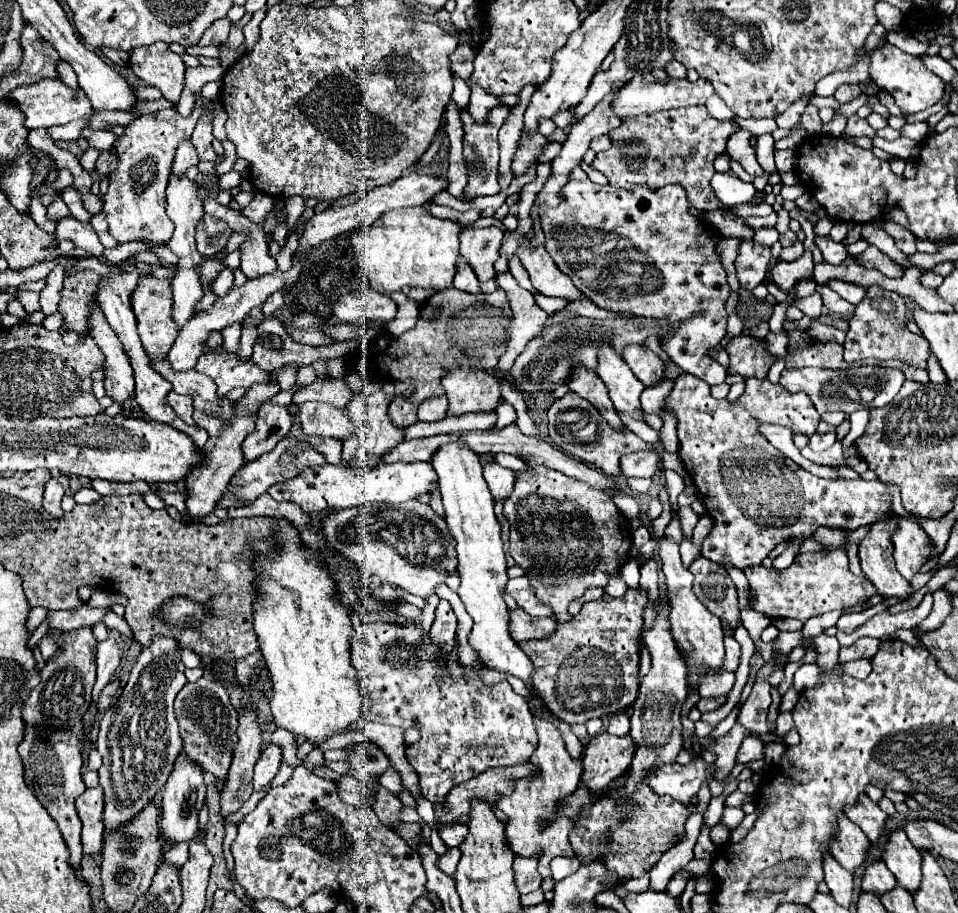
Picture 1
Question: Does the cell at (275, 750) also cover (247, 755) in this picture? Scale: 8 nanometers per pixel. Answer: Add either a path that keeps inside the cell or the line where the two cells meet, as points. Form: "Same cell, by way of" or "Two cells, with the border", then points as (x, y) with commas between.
Two cells, with the border (254, 791), (254, 785), (252, 782), (252, 778), (254, 775), (254, 766), (257, 764), (257, 761), (261, 756), (262, 748)

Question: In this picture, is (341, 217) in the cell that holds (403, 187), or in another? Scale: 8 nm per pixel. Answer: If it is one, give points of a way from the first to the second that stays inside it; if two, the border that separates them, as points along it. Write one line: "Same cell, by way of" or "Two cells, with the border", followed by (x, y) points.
Same cell, by way of (373, 198)

